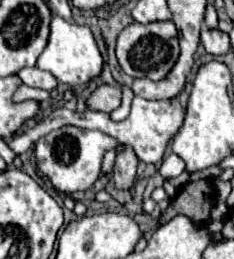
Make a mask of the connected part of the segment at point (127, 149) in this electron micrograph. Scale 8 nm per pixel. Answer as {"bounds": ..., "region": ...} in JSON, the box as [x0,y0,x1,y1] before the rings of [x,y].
{"bounds":[112,146,138,190],"region":[[[124,146],[124,150],[118,152],[114,162],[114,176],[112,176],[114,186],[120,190],[130,190],[136,178],[136,166],[138,166],[138,158],[132,146]]]}

